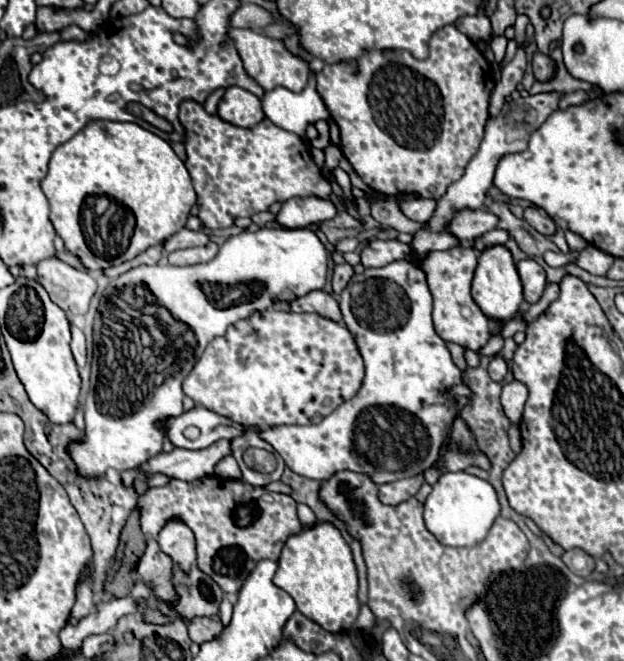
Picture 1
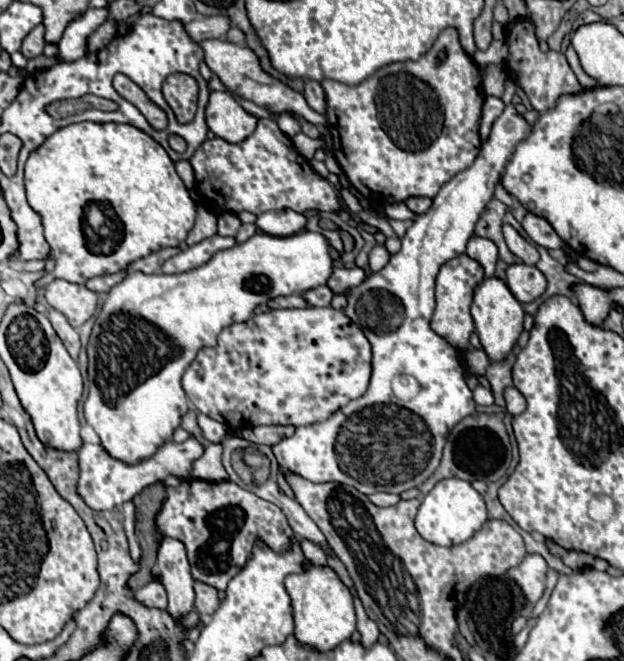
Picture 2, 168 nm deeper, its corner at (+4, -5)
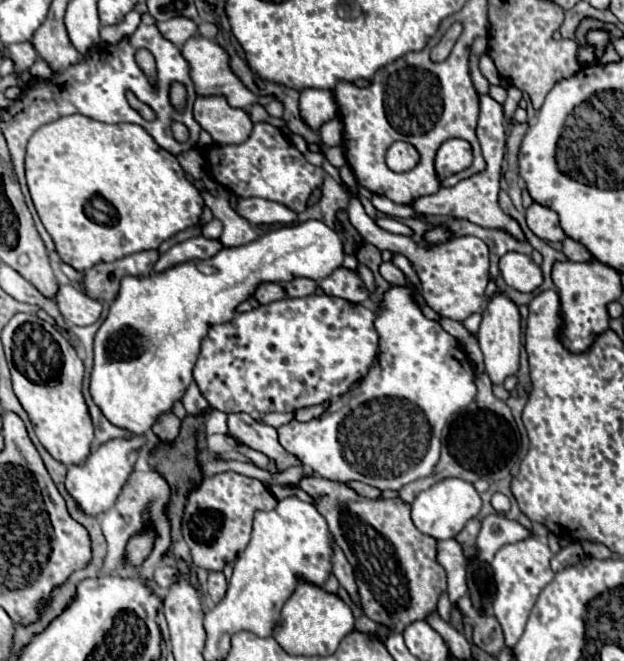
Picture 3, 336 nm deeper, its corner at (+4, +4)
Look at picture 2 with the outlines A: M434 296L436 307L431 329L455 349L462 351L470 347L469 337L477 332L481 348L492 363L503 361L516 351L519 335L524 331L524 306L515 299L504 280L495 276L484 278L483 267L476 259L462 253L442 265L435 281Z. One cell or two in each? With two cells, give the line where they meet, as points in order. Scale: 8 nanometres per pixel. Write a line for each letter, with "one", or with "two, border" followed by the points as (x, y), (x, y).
A: two, border (484, 278), (474, 289), (469, 309), (475, 331)

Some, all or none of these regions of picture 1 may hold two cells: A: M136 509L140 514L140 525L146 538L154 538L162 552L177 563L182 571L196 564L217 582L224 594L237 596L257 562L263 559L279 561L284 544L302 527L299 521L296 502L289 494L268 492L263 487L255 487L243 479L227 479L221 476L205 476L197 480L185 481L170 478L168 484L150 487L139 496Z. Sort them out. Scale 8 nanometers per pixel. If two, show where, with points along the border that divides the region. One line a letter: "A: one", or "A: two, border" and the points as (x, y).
A: two, border (156, 538), (159, 530), (170, 518), (173, 516), (181, 519), (194, 536), (195, 563)

